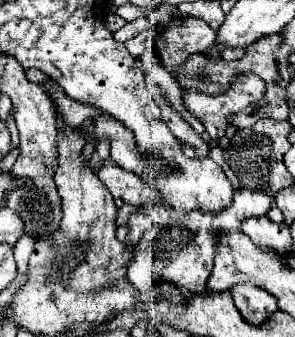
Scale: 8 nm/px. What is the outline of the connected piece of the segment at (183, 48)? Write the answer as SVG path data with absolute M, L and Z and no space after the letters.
M174 17L158 33L158 55L166 71L176 73L176 69L192 55L208 51L214 43L216 33L202 19L184 19Z

